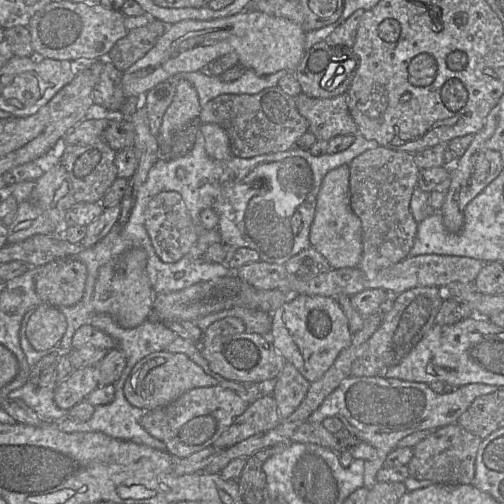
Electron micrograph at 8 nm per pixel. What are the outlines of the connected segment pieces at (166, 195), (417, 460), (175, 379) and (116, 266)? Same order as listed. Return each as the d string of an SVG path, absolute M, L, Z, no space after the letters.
M165 191L154 196L145 212L145 229L158 258L163 263L175 263L185 256L197 240L195 226L179 193Z
M458 423L438 428L413 448L413 457L408 464L410 476L417 480L430 480L444 485L472 484L476 456L481 442L482 439Z
M160 351L144 357L133 367L125 380L123 392L132 406L151 411L171 404L192 389L216 385L218 381L185 354Z
M133 247L98 269L92 297L94 313L108 314L126 329L135 328L150 318L154 291L146 270L147 255Z

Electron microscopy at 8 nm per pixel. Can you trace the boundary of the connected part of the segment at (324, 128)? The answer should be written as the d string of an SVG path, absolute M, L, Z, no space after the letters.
M304 93L293 97L298 112L308 123L308 132L317 140L358 134L358 128L347 106L347 95L335 98L312 98Z

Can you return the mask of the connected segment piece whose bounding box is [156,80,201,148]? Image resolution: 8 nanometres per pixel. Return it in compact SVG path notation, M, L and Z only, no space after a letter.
M181 80L175 87L174 99L163 115L156 136L159 148L168 147L175 133L199 118L201 107L194 86L186 80Z

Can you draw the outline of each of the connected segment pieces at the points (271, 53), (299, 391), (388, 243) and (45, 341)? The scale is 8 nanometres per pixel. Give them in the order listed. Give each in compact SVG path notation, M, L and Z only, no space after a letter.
M240 12L238 14L212 20L183 20L167 25L165 33L153 48L126 71L122 72L122 90L125 98L146 93L158 83L182 73L201 71L216 58L228 53L236 53L239 64L244 69L252 69L258 76L270 75L279 70L294 72L304 55L306 32L296 23L282 17L263 12Z
M291 363L285 364L272 392L282 420L289 417L298 408L309 386L310 382Z
M381 146L365 151L349 163L350 206L362 226L362 256L358 267L364 272L378 272L409 256L418 228L410 210L410 201L418 187L419 170L414 154Z
M42 304L32 309L27 321L25 335L36 351L57 347L67 323L59 308Z

